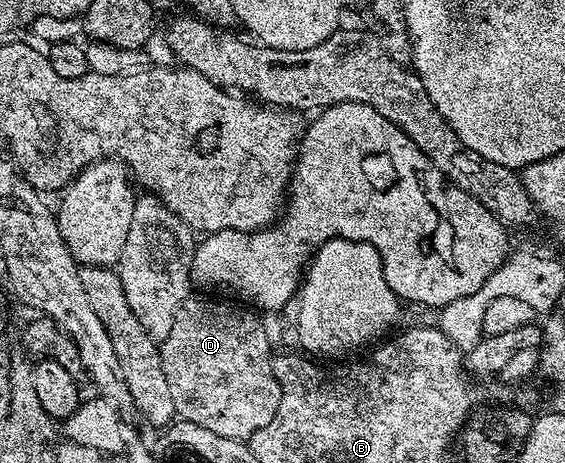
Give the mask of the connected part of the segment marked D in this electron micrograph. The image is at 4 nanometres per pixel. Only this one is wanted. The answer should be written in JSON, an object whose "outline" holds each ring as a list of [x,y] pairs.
{"outline":[[[192,295],[178,307],[174,327],[170,327],[170,335],[166,335],[160,345],[162,372],[166,374],[174,407],[177,411],[188,409],[187,420],[214,431],[214,435],[247,442],[254,431],[260,431],[274,419],[282,399],[282,387],[278,387],[278,379],[274,379],[272,370],[274,350],[268,346],[268,333],[251,308],[224,299],[204,300],[208,301],[199,301]]]}

